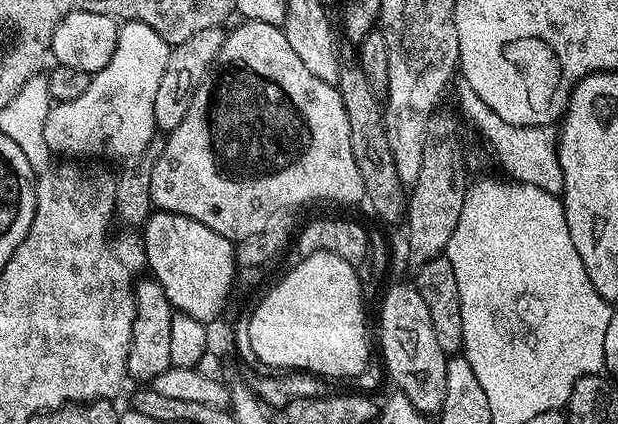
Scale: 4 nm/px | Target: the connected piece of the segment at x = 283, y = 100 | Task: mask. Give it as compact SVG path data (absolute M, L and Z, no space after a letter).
M243 20L241 24L227 32L224 43L208 70L208 84L203 83L194 90L188 115L184 115L184 119L180 119L180 127L176 127L166 137L164 151L160 159L154 161L150 188L150 200L155 210L196 219L196 223L212 227L212 231L235 243L260 231L260 227L264 227L264 219L268 219L268 215L272 215L277 209L290 209L294 205L306 205L309 201L339 201L342 205L354 205L366 196L364 179L360 179L360 167L356 167L356 159L352 159L352 139L348 139L348 114L344 111L344 99L340 99L338 86L324 83L324 79L316 79L316 75L312 75L312 71L308 71L308 67L300 63L300 58L296 51L292 51L279 26L248 20Z

